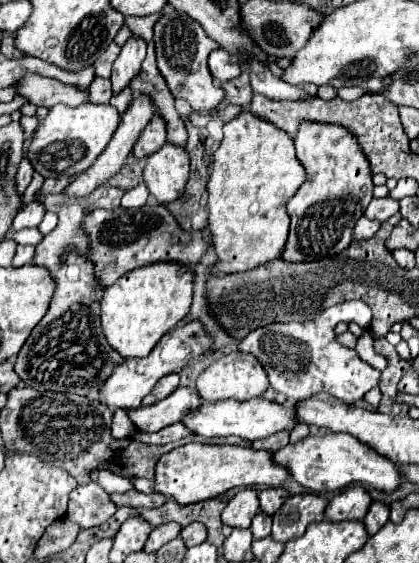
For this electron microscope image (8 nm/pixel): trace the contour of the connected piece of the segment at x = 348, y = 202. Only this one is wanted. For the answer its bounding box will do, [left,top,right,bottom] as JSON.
[282,124,372,262]

